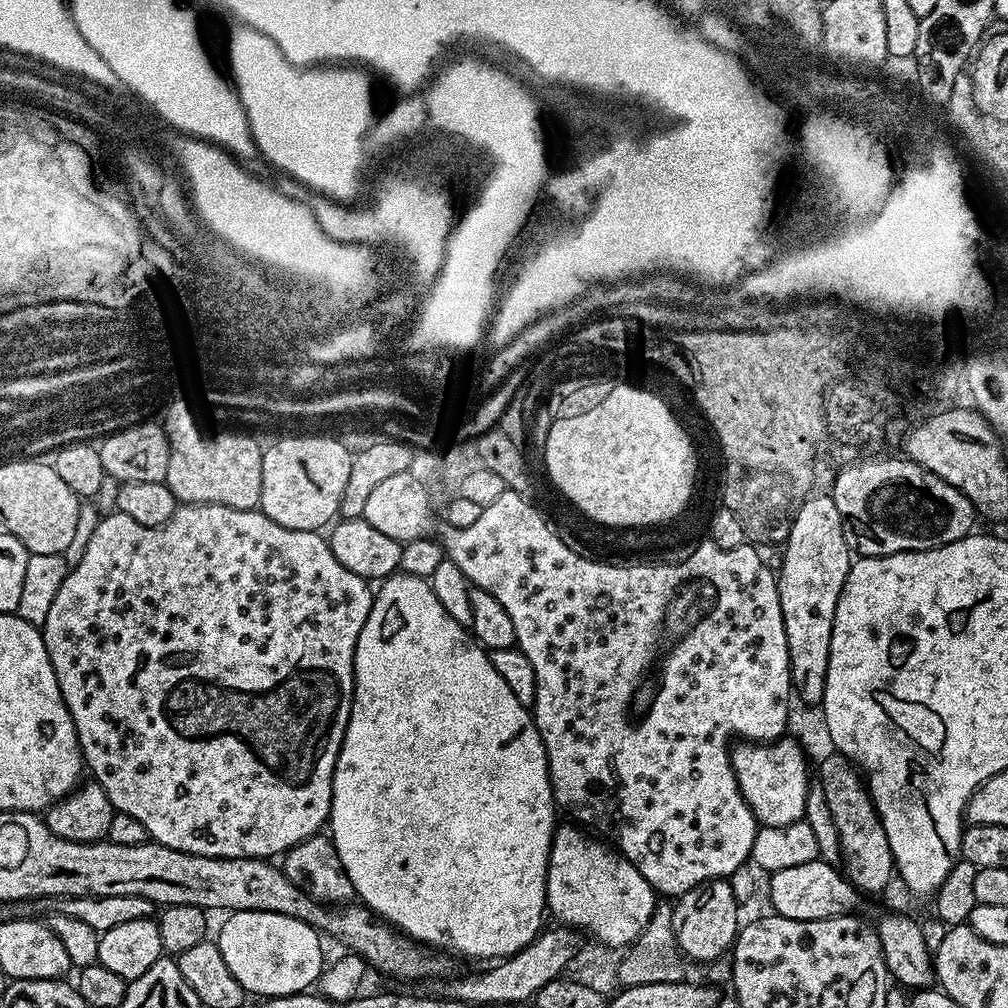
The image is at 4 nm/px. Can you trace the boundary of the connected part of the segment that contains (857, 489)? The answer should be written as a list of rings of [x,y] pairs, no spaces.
[[[861,458],[853,460],[850,464],[845,464],[830,485],[830,495],[834,506],[838,506],[838,514],[844,519],[844,537],[849,549],[853,553],[860,556],[889,556],[890,554],[898,554],[899,552],[921,552],[922,550],[930,550],[938,546],[946,546],[950,542],[958,542],[962,537],[969,535],[973,531],[972,523],[978,520],[978,513],[966,498],[966,494],[962,494],[954,486],[950,486],[950,482],[938,478],[938,474],[934,474],[930,470],[918,466],[913,460],[907,458],[901,458],[901,460],[876,459],[880,458]]]

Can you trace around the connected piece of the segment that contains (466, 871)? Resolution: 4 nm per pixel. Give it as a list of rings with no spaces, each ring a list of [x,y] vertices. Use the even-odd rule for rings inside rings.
[[[400,572],[387,577],[375,589],[372,597],[372,609],[366,618],[366,626],[362,626],[362,634],[358,634],[358,646],[355,654],[354,698],[350,710],[350,722],[346,726],[346,734],[338,754],[338,762],[334,770],[334,786],[332,787],[332,814],[330,817],[330,829],[332,828],[332,830],[330,830],[330,837],[337,848],[338,858],[341,859],[342,866],[345,868],[346,874],[349,875],[350,882],[353,883],[353,890],[359,903],[376,913],[380,919],[388,921],[393,928],[405,932],[412,939],[437,950],[455,954],[457,957],[459,957],[458,955],[473,956],[476,960],[496,962],[501,958],[513,956],[516,952],[521,952],[542,931],[540,923],[543,922],[544,916],[546,917],[546,901],[548,898],[548,859],[552,849],[552,833],[558,827],[556,812],[558,813],[558,805],[552,794],[552,780],[548,777],[548,755],[544,749],[540,731],[536,729],[533,713],[524,708],[522,702],[518,702],[518,698],[514,698],[510,686],[506,686],[506,678],[502,678],[502,674],[498,674],[498,670],[494,670],[491,655],[481,647],[471,631],[458,622],[454,622],[454,618],[450,618],[450,614],[446,614],[446,610],[442,610],[442,602],[438,602],[431,583],[425,577],[411,576],[408,572]]]

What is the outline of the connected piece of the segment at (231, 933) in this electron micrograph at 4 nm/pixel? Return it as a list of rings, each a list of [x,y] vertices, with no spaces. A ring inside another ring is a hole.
[[[234,912],[220,928],[220,937],[214,942],[222,950],[222,959],[230,974],[242,982],[245,993],[256,995],[256,998],[270,996],[293,996],[295,992],[309,991],[319,981],[326,968],[324,948],[320,945],[321,933],[312,925],[302,922],[293,916],[277,912]]]

